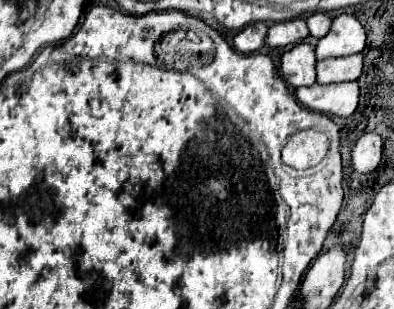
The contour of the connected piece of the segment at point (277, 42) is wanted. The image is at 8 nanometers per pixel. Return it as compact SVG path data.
M290 19L290 21L274 23L268 29L266 45L270 45L270 47L286 47L286 45L300 43L308 35L310 35L310 31L308 31L308 25L306 25L304 19Z

